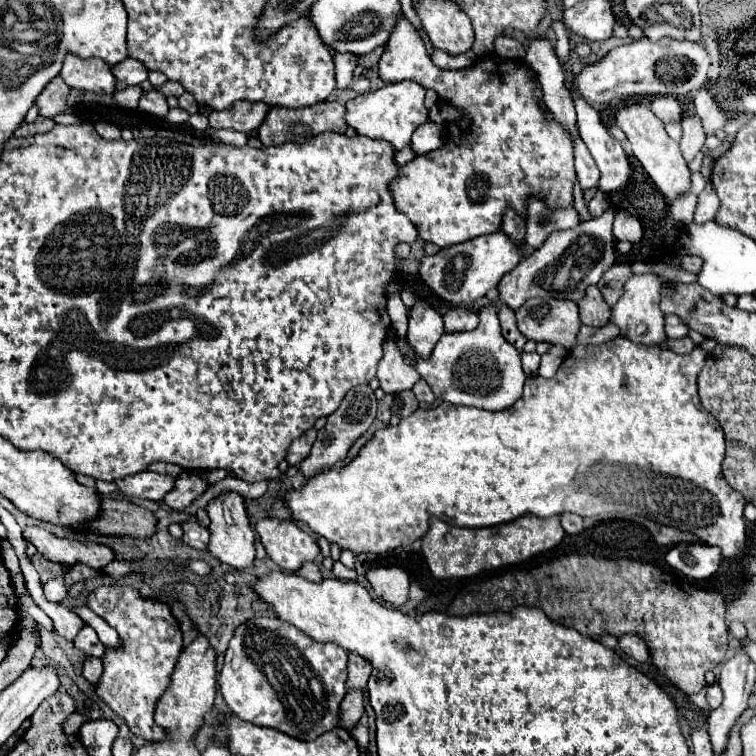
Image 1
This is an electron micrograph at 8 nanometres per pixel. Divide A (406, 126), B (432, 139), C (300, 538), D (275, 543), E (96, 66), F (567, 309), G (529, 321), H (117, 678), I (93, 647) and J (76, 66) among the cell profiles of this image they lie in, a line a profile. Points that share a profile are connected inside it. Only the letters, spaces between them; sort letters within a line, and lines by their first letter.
A
B
C D
E J
F G
H
I

